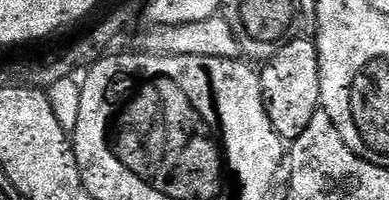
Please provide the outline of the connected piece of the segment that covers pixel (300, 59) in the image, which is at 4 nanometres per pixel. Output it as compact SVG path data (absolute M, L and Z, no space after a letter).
M310 38L283 42L276 55L260 69L262 79L262 99L268 119L279 138L293 143L308 127L312 115L319 112L320 79L317 44Z

